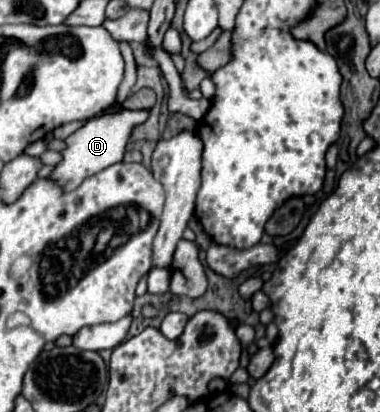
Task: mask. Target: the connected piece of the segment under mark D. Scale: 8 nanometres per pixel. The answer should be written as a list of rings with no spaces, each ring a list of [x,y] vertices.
[[[119,109],[113,113],[103,113],[97,117],[91,117],[85,121],[85,125],[81,125],[75,133],[71,133],[65,139],[65,149],[61,151],[63,159],[53,167],[51,175],[47,179],[55,181],[63,191],[71,191],[77,189],[81,185],[83,179],[103,171],[105,167],[123,161],[123,153],[125,147],[129,143],[129,137],[133,133],[133,129],[141,123],[145,123],[151,115],[151,109]]]

